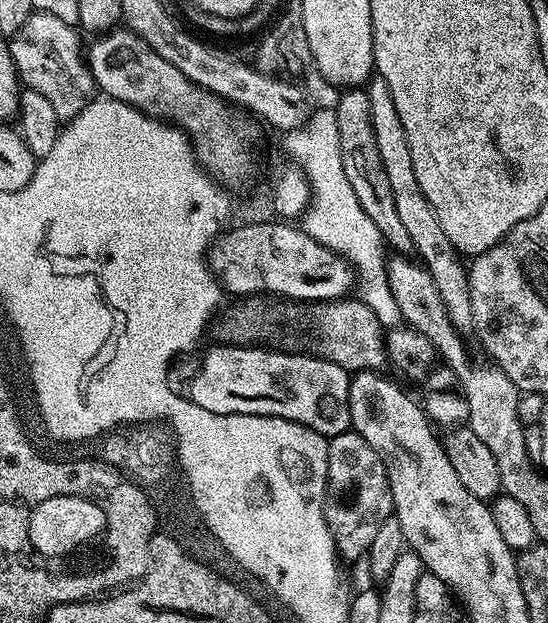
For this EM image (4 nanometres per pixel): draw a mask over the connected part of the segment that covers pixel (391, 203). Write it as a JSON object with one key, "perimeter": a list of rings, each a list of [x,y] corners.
{"perimeter":[[[348,88],[339,96],[342,97],[339,98],[338,104],[333,105],[333,110],[336,114],[337,131],[340,134],[341,161],[344,162],[344,171],[356,199],[364,213],[376,224],[377,230],[391,249],[402,254],[413,253],[414,243],[412,238],[408,238],[408,230],[404,230],[400,222],[396,211],[396,197],[392,195],[392,185],[388,183],[384,161],[380,158],[376,133],[372,126],[372,102],[368,98],[366,88]]]}

